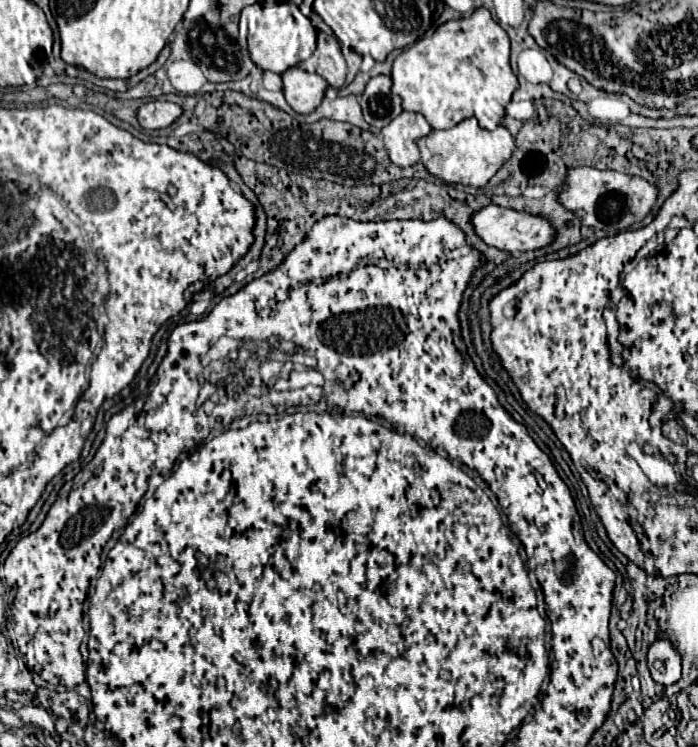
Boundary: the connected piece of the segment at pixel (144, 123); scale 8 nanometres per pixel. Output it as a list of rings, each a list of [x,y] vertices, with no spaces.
[[[149,101],[137,109],[137,121],[143,129],[169,127],[181,115],[181,107],[169,101]]]

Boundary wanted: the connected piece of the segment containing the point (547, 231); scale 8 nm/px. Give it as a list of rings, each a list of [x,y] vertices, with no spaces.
[[[487,205],[481,211],[471,215],[471,225],[475,227],[475,233],[491,247],[497,247],[501,251],[517,253],[517,251],[533,251],[543,245],[549,245],[549,239],[553,239],[553,227],[545,223],[545,219],[537,219],[537,215],[525,215],[521,211],[503,209],[499,205]]]

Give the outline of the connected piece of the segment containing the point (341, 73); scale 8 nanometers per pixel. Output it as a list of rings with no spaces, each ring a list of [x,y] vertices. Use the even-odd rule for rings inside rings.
[[[325,33],[317,35],[317,51],[315,51],[315,61],[313,61],[313,71],[319,73],[335,89],[341,89],[345,85],[347,65],[345,65],[341,47],[335,37],[329,37]]]

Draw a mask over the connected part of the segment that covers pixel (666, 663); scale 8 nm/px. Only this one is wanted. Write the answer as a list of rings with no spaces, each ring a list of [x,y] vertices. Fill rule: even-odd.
[[[655,641],[649,647],[647,665],[655,683],[673,685],[681,677],[681,657],[669,641]]]

